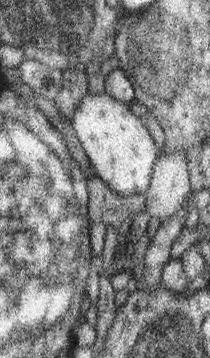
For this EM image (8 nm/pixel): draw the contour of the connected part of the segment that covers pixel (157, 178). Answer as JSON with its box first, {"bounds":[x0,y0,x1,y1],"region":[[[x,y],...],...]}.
{"bounds":[146,151,192,223],"region":[[[178,151],[171,154],[161,154],[156,162],[151,186],[146,193],[146,212],[150,217],[157,217],[159,223],[168,222],[168,218],[176,217],[184,209],[186,200],[192,191],[190,170],[188,170],[188,152]]]}

